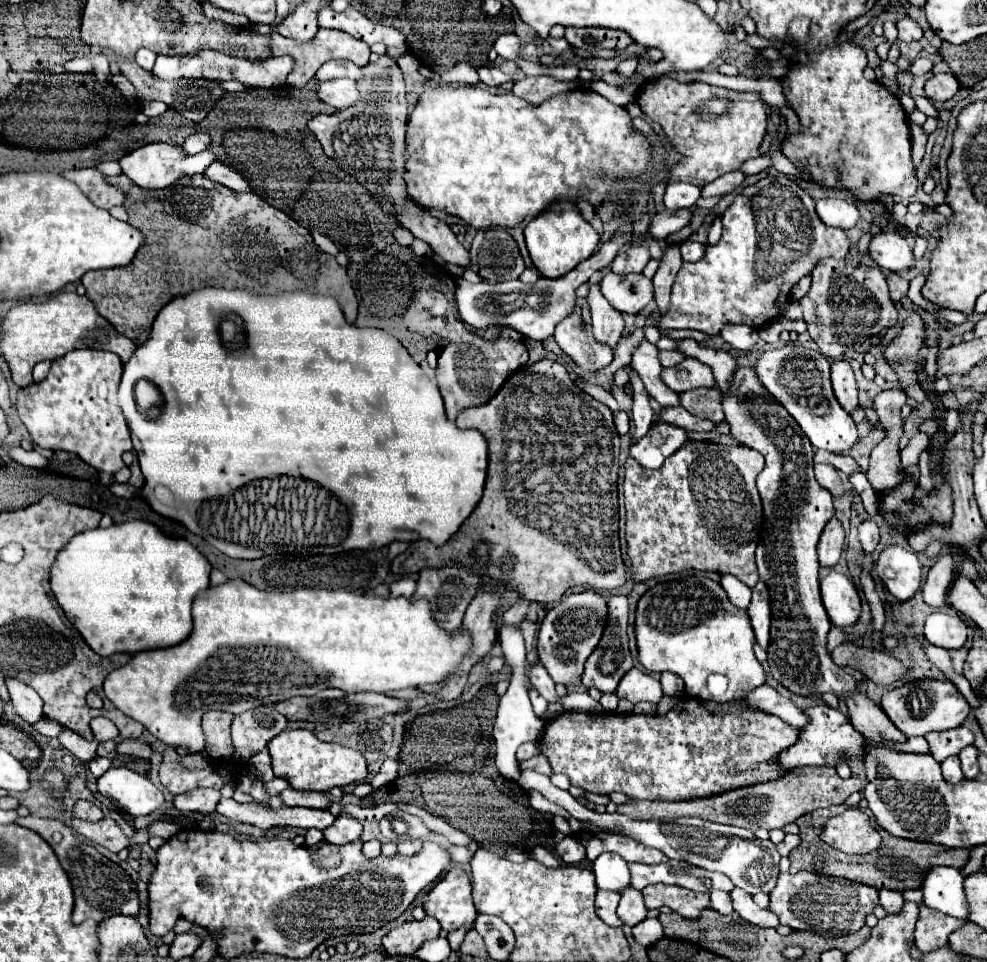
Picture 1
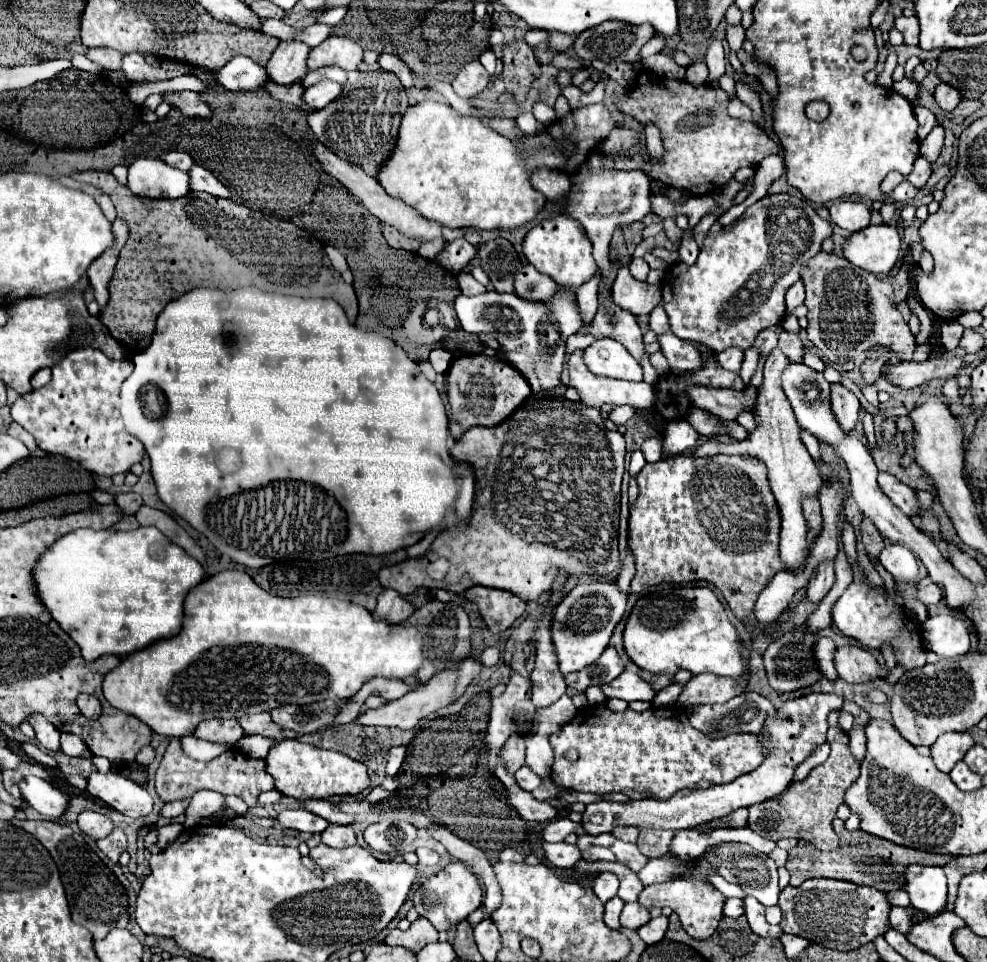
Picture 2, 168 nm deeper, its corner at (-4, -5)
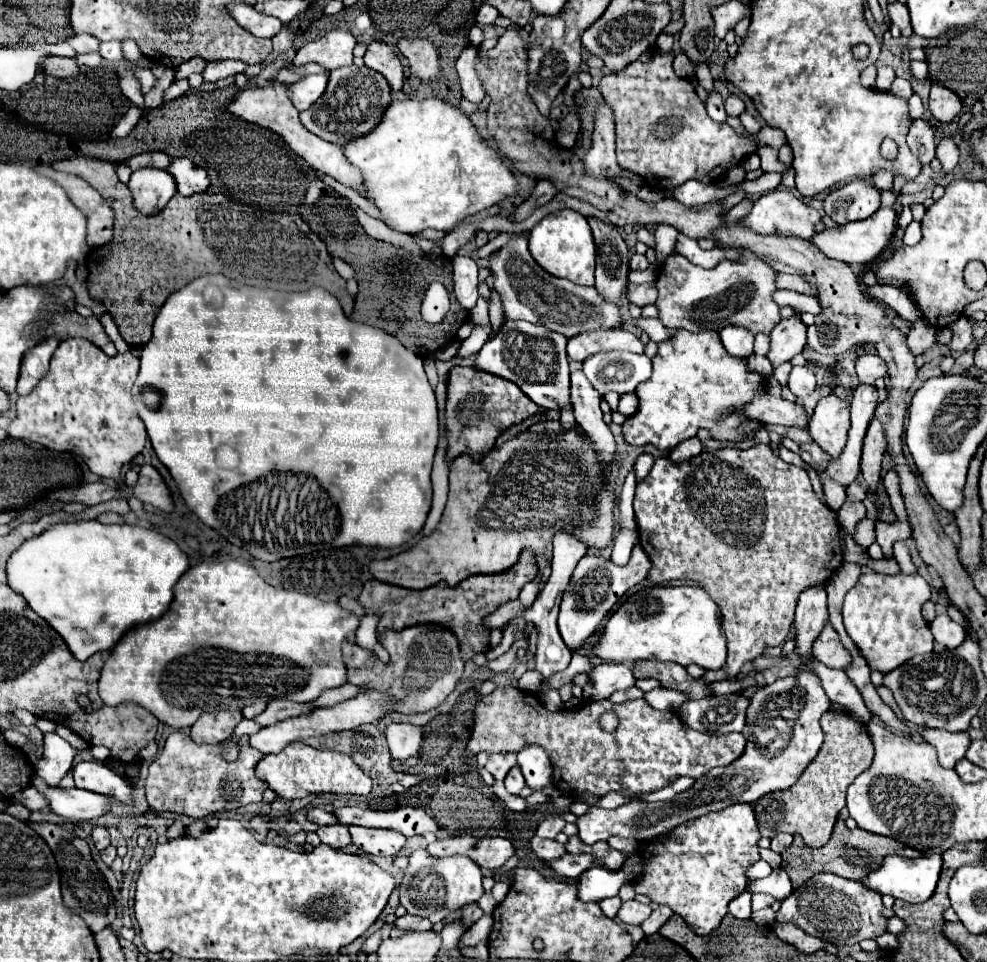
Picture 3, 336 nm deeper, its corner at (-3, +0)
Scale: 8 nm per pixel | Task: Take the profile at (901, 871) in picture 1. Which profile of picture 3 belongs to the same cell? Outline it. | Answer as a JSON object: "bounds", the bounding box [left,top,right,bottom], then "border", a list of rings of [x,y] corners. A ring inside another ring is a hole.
{"bounds":[781,819,921,889],"border":[[[837,819],[835,823],[835,829],[833,829],[833,835],[829,839],[829,845],[825,847],[819,847],[819,849],[811,849],[804,844],[800,835],[793,836],[794,841],[791,847],[787,847],[783,851],[783,863],[781,867],[787,871],[793,887],[797,889],[801,883],[805,883],[809,877],[813,877],[815,873],[833,873],[833,875],[839,875],[839,877],[845,877],[845,879],[863,879],[863,875],[869,875],[871,871],[875,871],[883,859],[887,855],[893,855],[893,853],[899,853],[899,855],[907,855],[907,857],[917,857],[917,853],[921,855],[921,851],[915,851],[891,837],[879,837],[875,833],[869,833],[869,831],[863,831],[863,829],[847,829],[845,821]]]}

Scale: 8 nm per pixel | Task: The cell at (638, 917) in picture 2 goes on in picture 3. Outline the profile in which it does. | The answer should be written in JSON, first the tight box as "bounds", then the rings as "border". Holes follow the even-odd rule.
{"bounds":[617,899,651,925],"border":[[[635,899],[623,903],[619,913],[617,913],[619,921],[623,921],[627,925],[641,925],[649,915],[651,915],[651,907],[643,905],[643,903],[637,903]]]}

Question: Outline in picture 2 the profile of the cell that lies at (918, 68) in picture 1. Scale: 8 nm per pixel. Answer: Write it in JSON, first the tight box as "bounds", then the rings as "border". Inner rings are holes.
{"bounds":[892,80,916,100],"border":[[[900,80],[900,82],[896,82],[894,86],[892,86],[892,90],[894,92],[898,92],[898,94],[902,94],[906,100],[914,100],[914,96],[916,96],[916,84],[914,82],[910,82],[910,80]]]}

